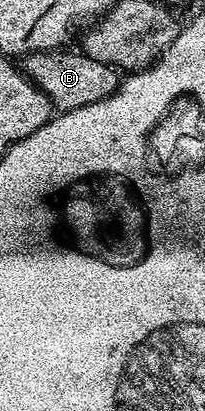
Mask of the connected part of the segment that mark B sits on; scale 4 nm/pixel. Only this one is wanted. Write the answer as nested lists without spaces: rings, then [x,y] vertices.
[[[53,48],[26,55],[21,63],[22,73],[44,91],[54,107],[61,112],[97,103],[112,95],[120,85],[120,75],[112,66],[89,58],[82,51]]]

